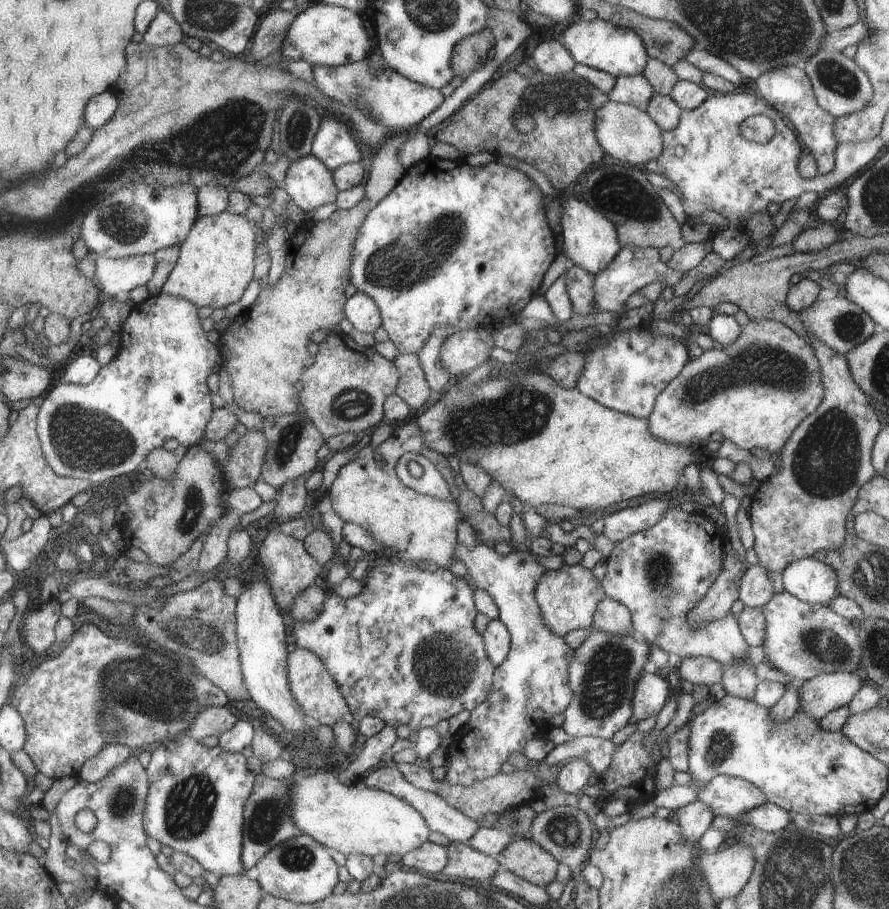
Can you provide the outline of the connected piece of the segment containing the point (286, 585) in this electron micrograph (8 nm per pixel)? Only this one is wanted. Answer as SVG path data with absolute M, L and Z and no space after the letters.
M276 530L270 531L264 538L262 546L258 548L258 558L260 558L262 568L266 570L270 588L273 589L277 604L282 606L282 612L290 612L300 592L311 586L323 569L323 565L306 551L303 541Z

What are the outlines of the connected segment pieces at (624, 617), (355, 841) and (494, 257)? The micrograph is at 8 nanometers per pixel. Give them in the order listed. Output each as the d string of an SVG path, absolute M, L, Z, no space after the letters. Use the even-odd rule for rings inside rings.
M605 598L593 616L593 629L613 634L634 635L628 608L612 598Z
M318 772L301 777L292 776L294 790L290 792L294 824L313 837L318 844L345 856L385 854L401 859L428 842L432 828L408 802L365 785L363 779L344 785L332 772Z
M429 156L405 172L405 176L402 176L397 188L394 188L394 191L390 192L390 195L387 195L369 213L368 219L362 224L361 231L358 232L356 247L352 250L352 263L350 264L350 277L352 279L350 282L358 290L357 292L372 297L380 306L381 328L388 334L388 339L396 345L400 353L417 354L425 347L429 337L433 335L434 328L452 326L452 328L456 328L456 331L477 327L493 329L496 323L504 320L504 318L516 318L522 308L530 303L534 294L540 290L542 276L554 258L556 258L554 234L546 222L544 196L542 196L536 182L528 178L524 172L504 166L499 160L487 166L472 168L472 166L468 166L465 160L438 160L437 157Z

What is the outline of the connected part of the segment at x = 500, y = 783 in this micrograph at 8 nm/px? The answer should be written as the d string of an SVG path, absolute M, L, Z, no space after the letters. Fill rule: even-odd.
M530 760L530 768L528 770L520 770L511 774L501 773L485 780L478 780L472 786L459 786L450 784L445 779L440 781L434 780L433 773L427 764L424 766L408 763L390 764L396 766L396 768L402 768L402 772L406 772L406 776L410 776L410 780L414 780L414 784L418 784L418 789L437 793L453 808L460 809L465 816L472 817L478 823L481 823L490 812L502 815L512 808L520 808L526 805L540 806L545 788L557 782L558 775L562 770L562 767L547 764L545 761Z

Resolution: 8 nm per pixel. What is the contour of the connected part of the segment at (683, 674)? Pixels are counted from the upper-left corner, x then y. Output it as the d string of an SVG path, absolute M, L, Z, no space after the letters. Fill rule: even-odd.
M692 656L684 658L682 664L677 668L681 679L688 680L692 685L702 684L710 687L712 684L720 683L724 675L724 666L712 658L704 656Z

